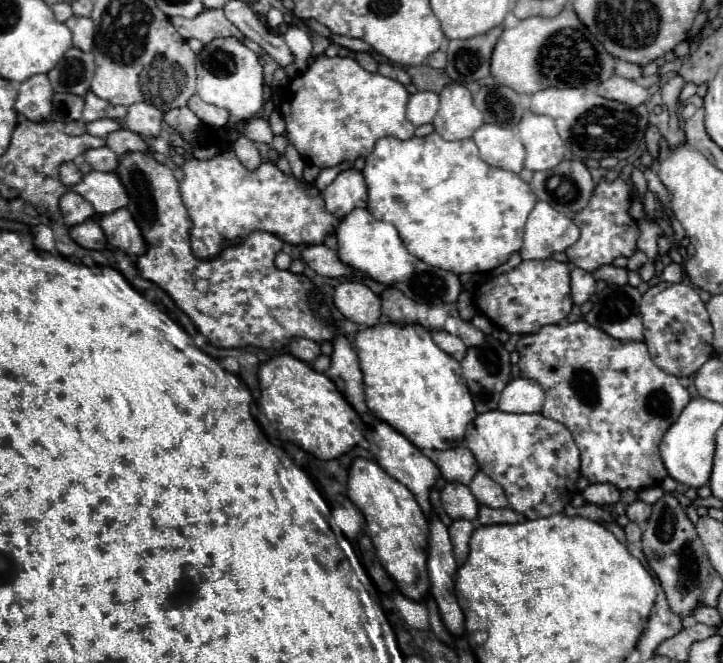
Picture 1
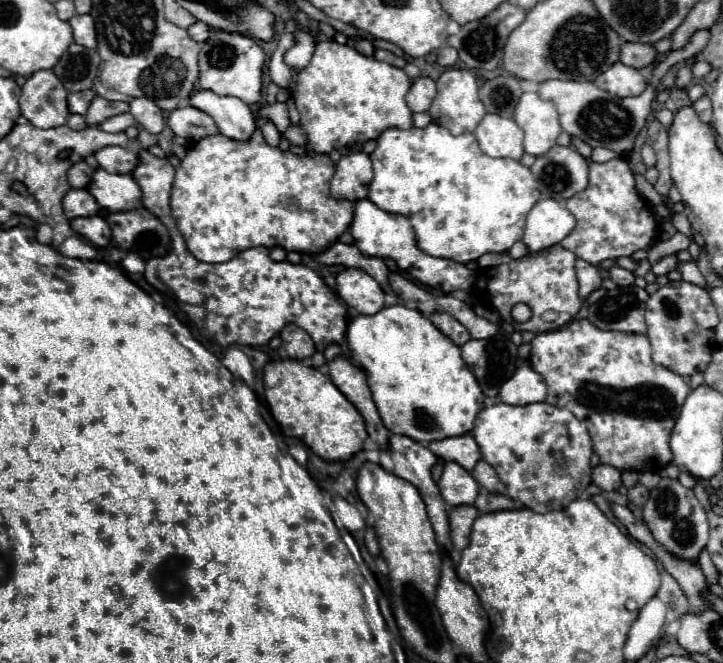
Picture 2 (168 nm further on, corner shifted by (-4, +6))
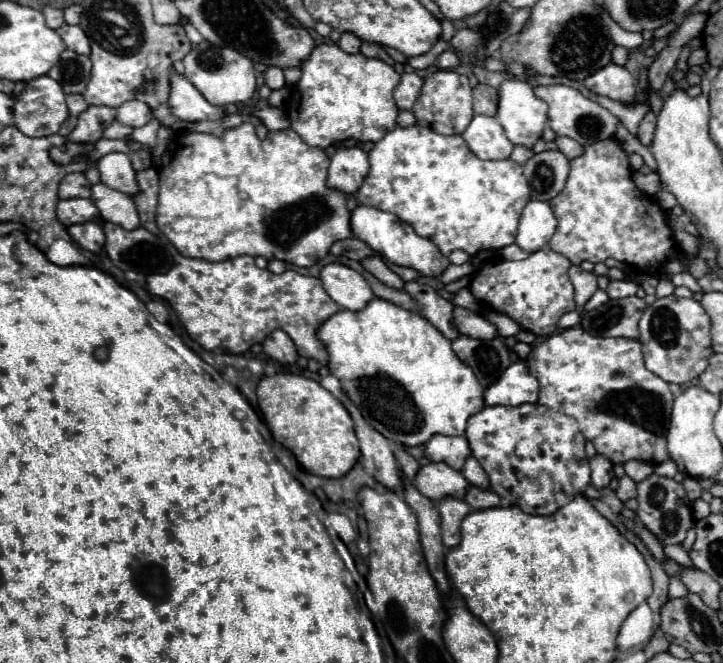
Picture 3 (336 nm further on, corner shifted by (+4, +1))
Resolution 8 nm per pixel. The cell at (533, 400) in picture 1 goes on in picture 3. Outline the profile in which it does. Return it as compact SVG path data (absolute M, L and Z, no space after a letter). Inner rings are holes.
M516 361L500 375L500 379L486 389L486 405L522 405L538 401L538 381L528 373L524 361Z

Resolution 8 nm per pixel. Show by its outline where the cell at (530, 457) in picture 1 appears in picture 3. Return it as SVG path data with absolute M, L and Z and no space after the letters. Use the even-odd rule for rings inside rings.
M524 403L518 407L484 407L480 413L472 415L472 419L468 419L466 439L470 443L472 455L488 473L492 491L496 491L502 499L510 501L512 505L518 505L526 513L550 515L576 495L582 495L590 483L590 467L584 451L586 439L580 431L580 425L576 423L576 419L552 411L540 403Z

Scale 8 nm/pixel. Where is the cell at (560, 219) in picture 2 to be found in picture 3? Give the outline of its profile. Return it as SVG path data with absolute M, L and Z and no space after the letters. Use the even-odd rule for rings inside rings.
M528 201L522 209L520 225L516 233L516 245L526 253L540 251L548 245L556 231L556 217L552 215L552 207L546 201Z

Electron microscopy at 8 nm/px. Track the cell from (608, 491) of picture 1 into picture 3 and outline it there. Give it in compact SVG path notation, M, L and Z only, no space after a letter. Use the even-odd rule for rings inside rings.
M594 455L594 457L590 459L590 469L592 469L592 485L594 485L596 489L608 487L608 483L610 483L612 477L614 477L612 461L608 461L608 459L602 457L602 455Z

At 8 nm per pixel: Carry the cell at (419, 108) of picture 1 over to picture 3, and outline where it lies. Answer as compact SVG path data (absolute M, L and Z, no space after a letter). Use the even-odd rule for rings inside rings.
M416 73L402 75L398 87L394 89L394 101L396 101L398 109L412 109L416 95L420 95L420 83L422 83L422 79Z

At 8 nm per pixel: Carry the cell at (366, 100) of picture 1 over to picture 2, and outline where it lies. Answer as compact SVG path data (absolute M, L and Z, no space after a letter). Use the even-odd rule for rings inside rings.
M326 40L316 44L310 64L298 74L292 92L300 112L300 126L306 132L306 150L330 154L334 148L348 148L376 140L388 128L412 128L412 112L406 106L406 94L412 80L404 70L362 56L352 46Z

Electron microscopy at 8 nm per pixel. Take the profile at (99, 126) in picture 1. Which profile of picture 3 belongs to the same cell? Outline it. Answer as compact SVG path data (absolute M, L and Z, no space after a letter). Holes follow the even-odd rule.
M114 121L114 123L104 131L104 137L106 137L106 139L126 139L130 133L132 133L132 127L126 127L126 125Z

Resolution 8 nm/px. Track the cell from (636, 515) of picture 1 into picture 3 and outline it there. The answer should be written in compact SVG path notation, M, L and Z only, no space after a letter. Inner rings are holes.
M624 475L624 477L620 479L620 487L616 489L616 495L618 495L618 499L620 499L622 503L626 503L628 499L636 497L636 483L634 483L628 475Z

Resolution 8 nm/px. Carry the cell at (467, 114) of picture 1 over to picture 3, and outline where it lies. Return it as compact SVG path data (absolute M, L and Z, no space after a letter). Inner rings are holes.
M434 71L424 77L424 85L420 95L412 107L416 123L428 127L442 135L462 135L468 127L474 111L472 111L472 87L466 75L456 71Z

